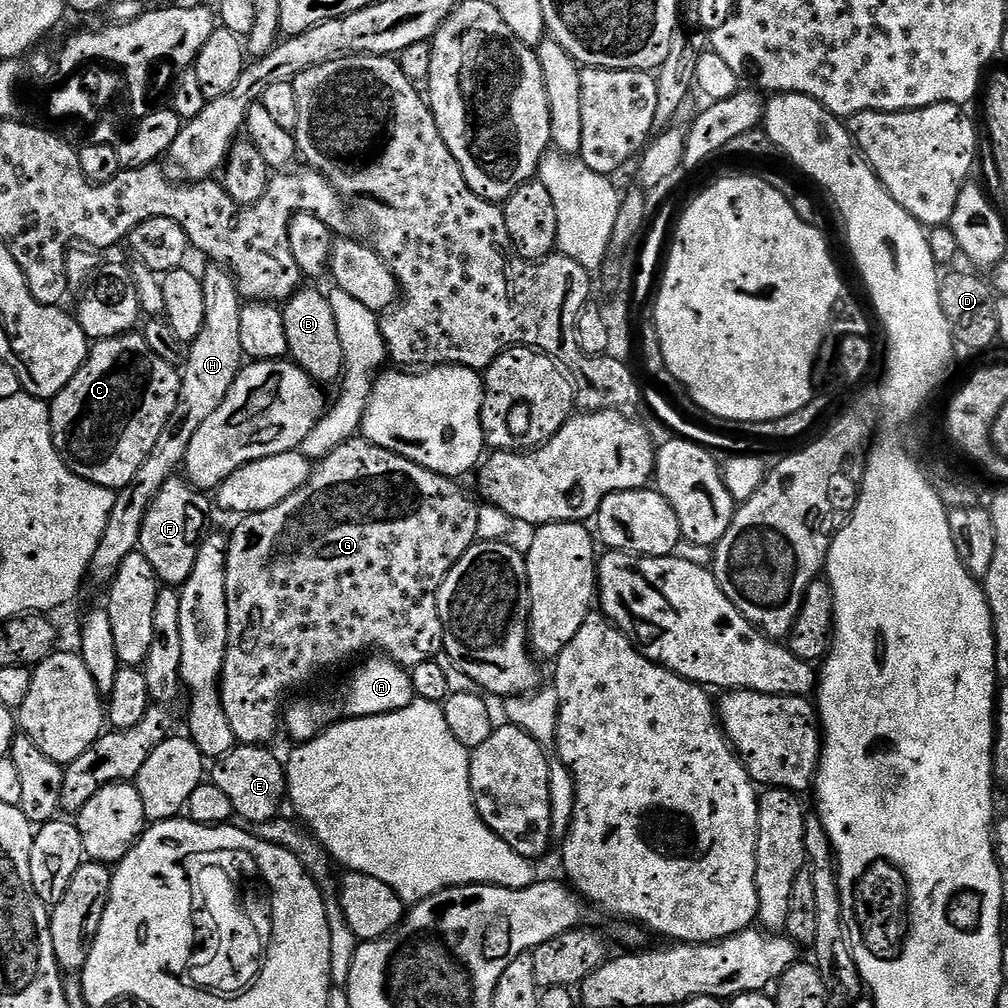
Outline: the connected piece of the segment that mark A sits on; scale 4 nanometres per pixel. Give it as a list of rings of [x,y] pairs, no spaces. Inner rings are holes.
[[[372,655],[363,661],[365,664],[361,668],[354,669],[352,677],[345,682],[344,693],[340,696],[340,708],[336,704],[323,704],[320,700],[300,700],[297,704],[290,705],[291,703],[289,703],[287,705],[282,716],[282,724],[286,732],[288,728],[289,734],[294,738],[293,741],[312,740],[318,733],[323,732],[329,724],[337,723],[341,717],[390,714],[412,704],[417,692],[415,686],[412,685],[411,678],[408,677],[411,675],[400,665],[388,659],[387,655]]]

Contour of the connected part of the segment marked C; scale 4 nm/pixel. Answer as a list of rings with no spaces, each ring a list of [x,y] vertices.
[[[125,334],[91,345],[86,362],[70,378],[70,382],[50,401],[52,410],[52,441],[64,464],[73,472],[103,488],[125,488],[138,474],[142,462],[154,450],[158,434],[168,424],[178,406],[180,372],[176,364],[162,359],[145,342],[143,335]]]

